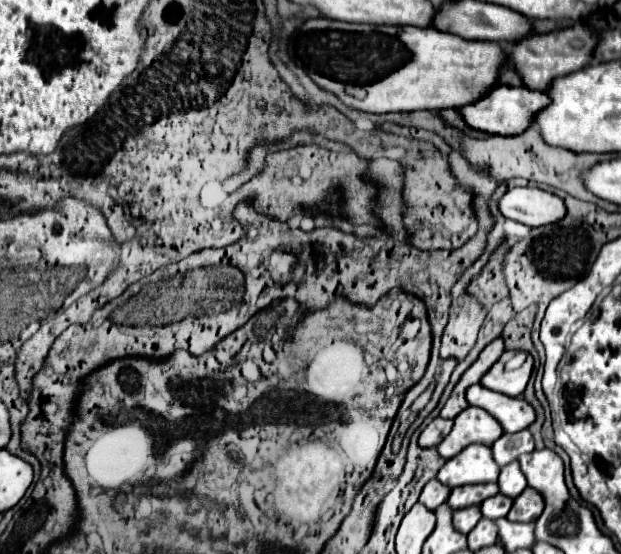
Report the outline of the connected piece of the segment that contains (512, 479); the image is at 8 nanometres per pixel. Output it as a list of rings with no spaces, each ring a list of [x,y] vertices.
[[[512,462],[512,464],[508,464],[508,466],[504,466],[500,470],[500,478],[498,478],[500,494],[506,494],[510,498],[516,498],[526,486],[528,484],[526,484],[526,478],[524,478],[518,462]]]

